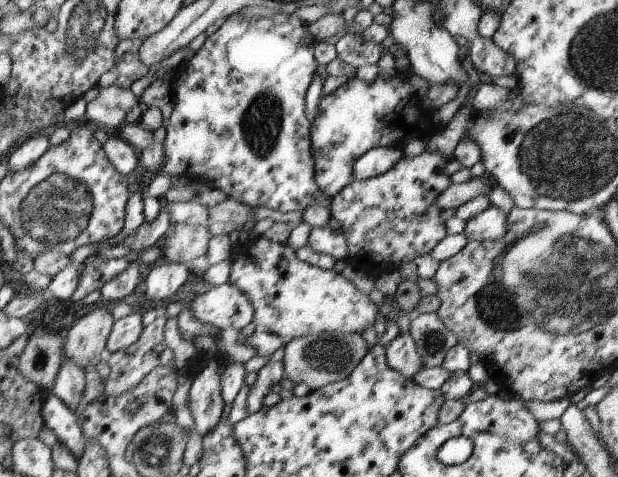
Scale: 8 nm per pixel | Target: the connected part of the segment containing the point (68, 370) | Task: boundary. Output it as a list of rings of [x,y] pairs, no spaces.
[[[63,355],[50,391],[73,412],[83,392],[84,375],[83,368],[73,364],[67,356]]]

